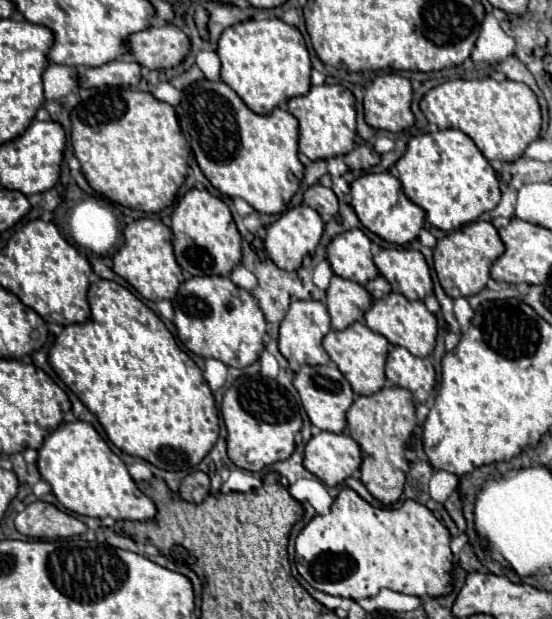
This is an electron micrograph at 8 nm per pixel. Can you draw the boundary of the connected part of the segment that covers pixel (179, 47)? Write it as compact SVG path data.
M176 25L148 27L128 39L130 53L148 69L170 69L180 65L190 53L188 35Z

